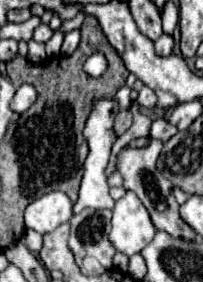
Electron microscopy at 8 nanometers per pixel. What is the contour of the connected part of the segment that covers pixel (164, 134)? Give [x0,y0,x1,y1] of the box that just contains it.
[150,117,178,141]

